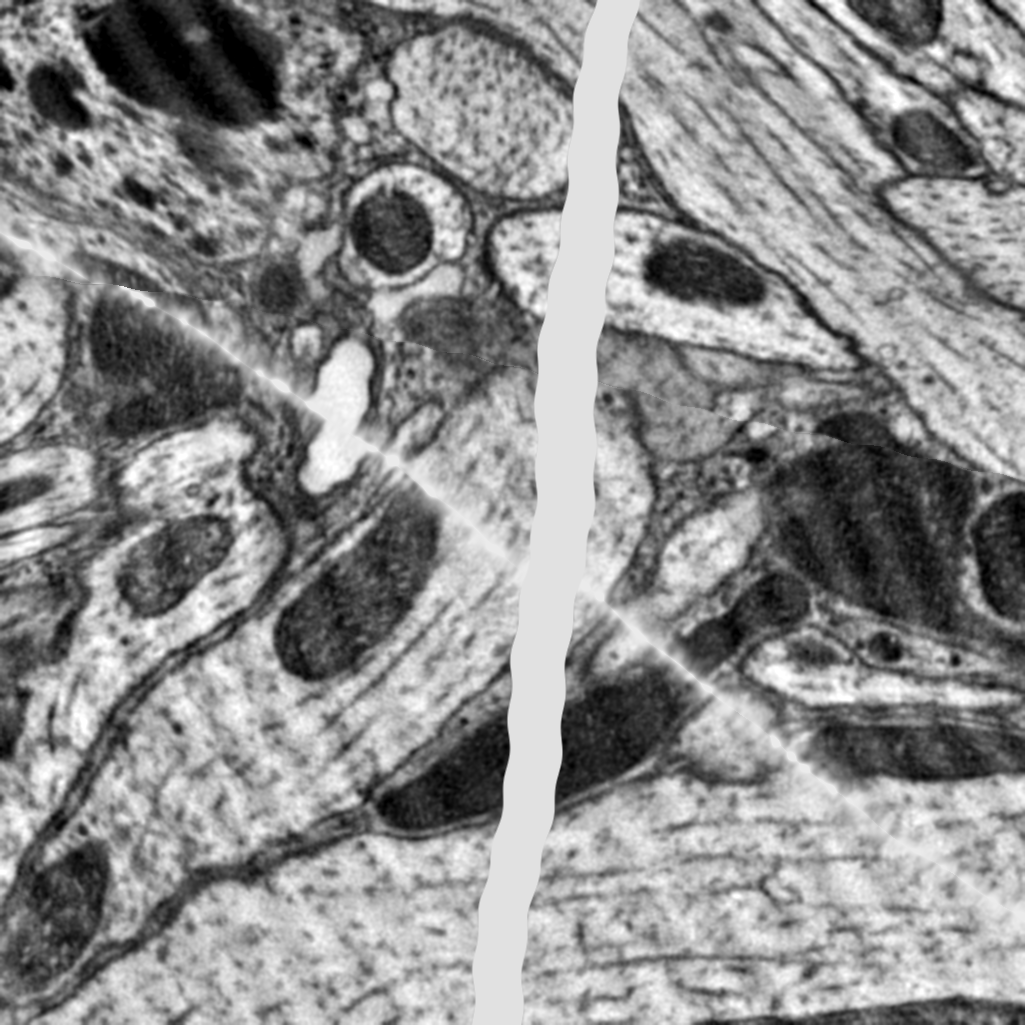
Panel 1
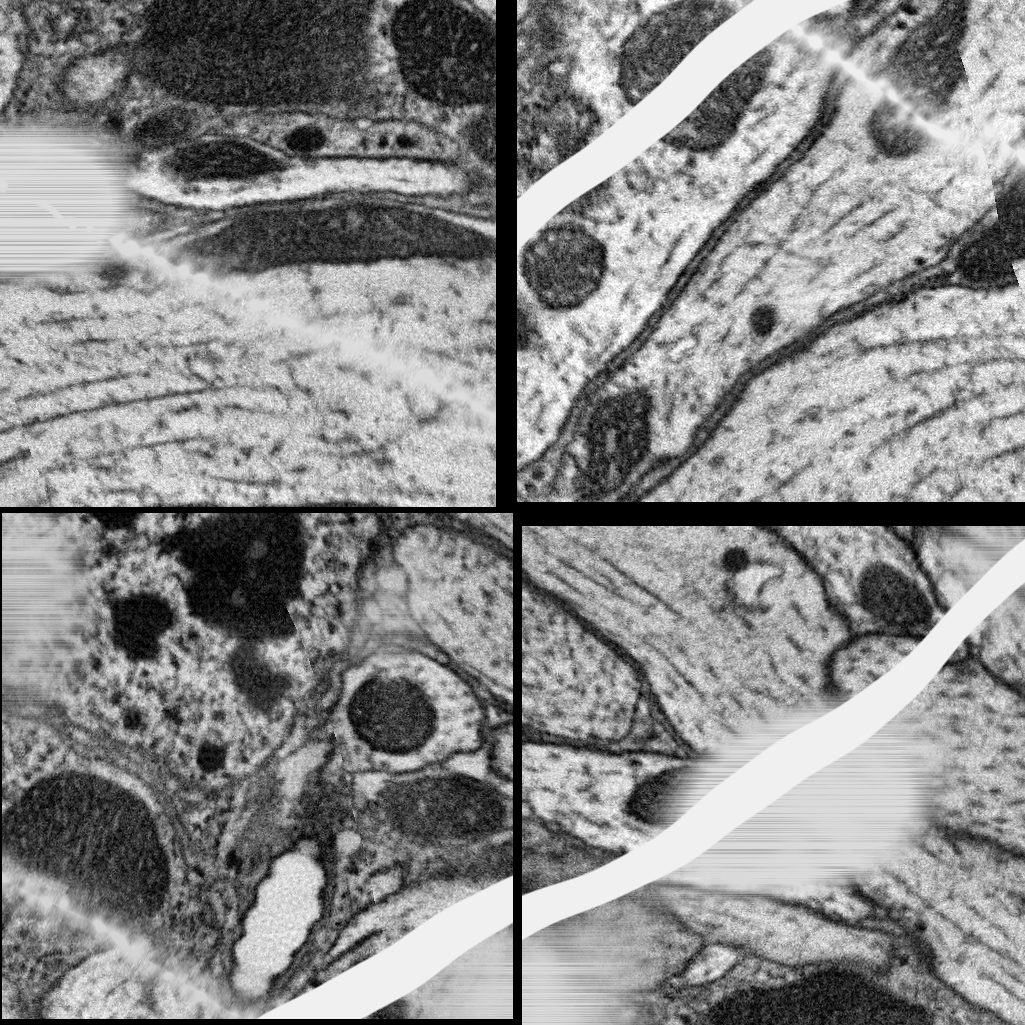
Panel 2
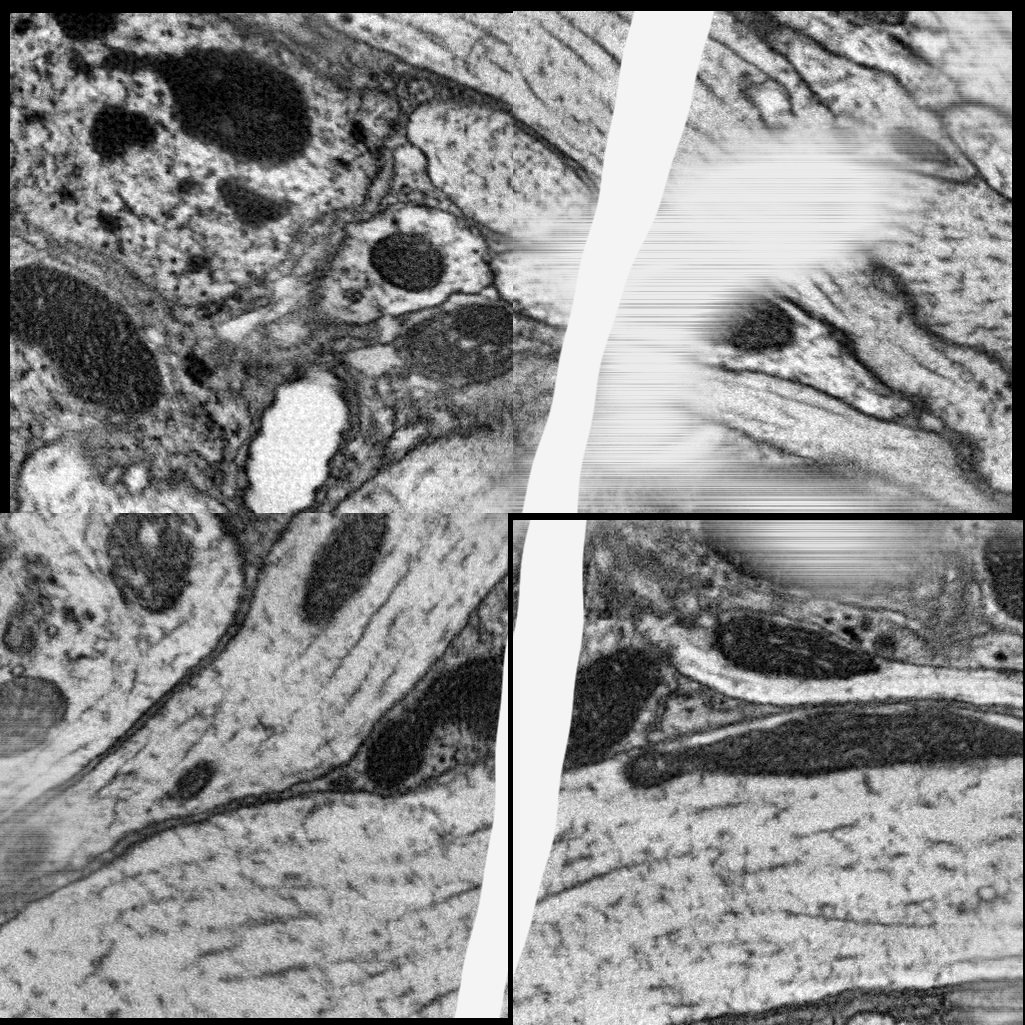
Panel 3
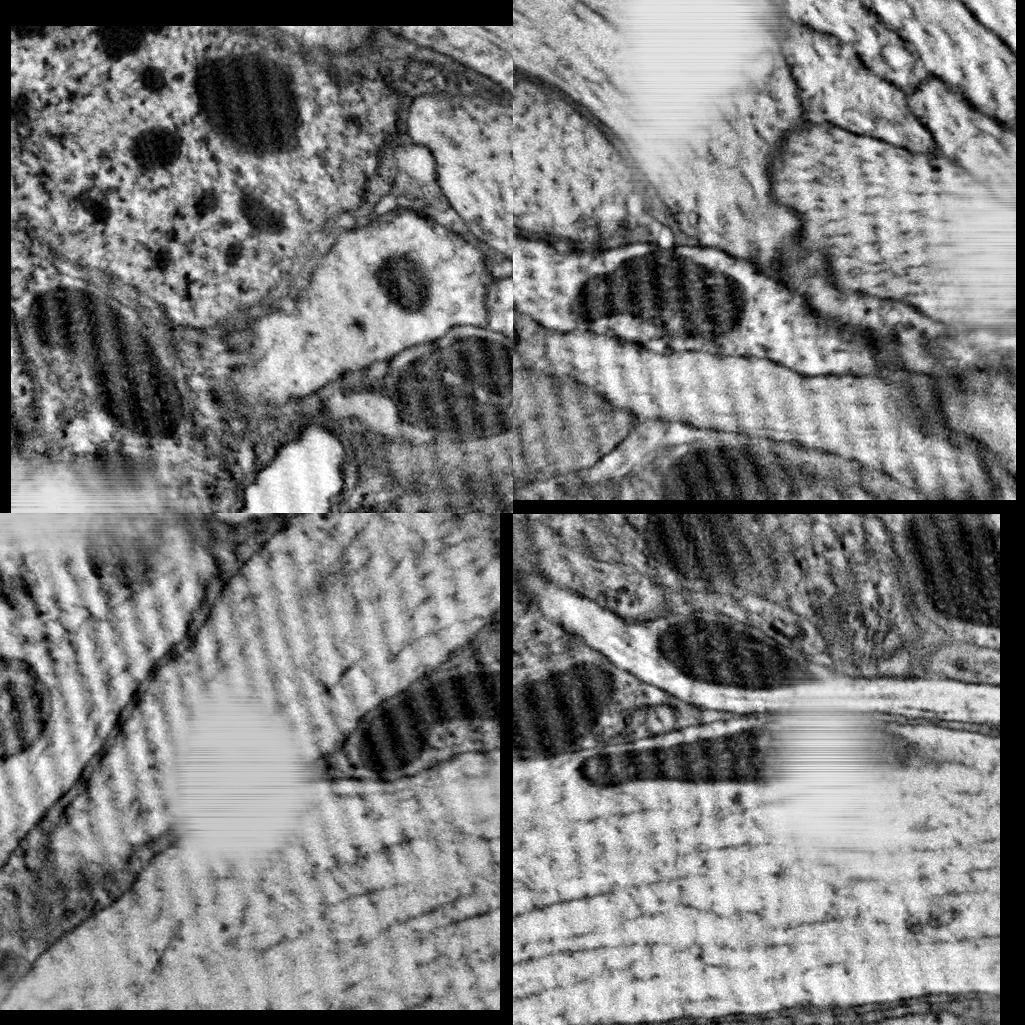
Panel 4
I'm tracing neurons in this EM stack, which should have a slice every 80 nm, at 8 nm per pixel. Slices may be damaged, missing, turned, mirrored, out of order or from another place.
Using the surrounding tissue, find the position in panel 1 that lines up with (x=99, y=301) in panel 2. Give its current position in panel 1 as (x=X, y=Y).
(x=676, y=810)

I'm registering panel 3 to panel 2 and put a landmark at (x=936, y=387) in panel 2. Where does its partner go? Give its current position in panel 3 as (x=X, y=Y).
(x=353, y=904)

